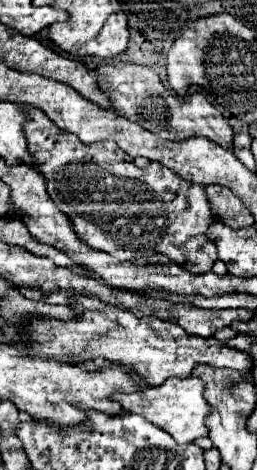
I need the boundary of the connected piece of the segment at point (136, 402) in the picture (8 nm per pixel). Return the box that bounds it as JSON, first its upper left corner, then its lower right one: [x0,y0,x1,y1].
[110,376,210,444]

